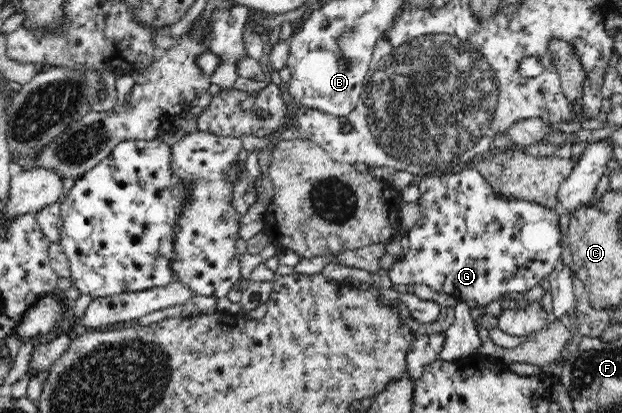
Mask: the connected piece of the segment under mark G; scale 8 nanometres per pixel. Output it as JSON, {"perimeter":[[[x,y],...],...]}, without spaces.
{"perimeter":[[[472,166],[462,168],[459,173],[449,171],[443,177],[419,174],[424,177],[418,186],[421,195],[422,215],[408,231],[410,248],[401,258],[385,267],[387,276],[393,284],[426,284],[434,291],[462,298],[468,302],[497,304],[502,296],[512,293],[526,293],[546,278],[561,261],[562,231],[559,216],[563,210],[548,208],[526,200],[507,200],[501,198],[490,184]]]}

